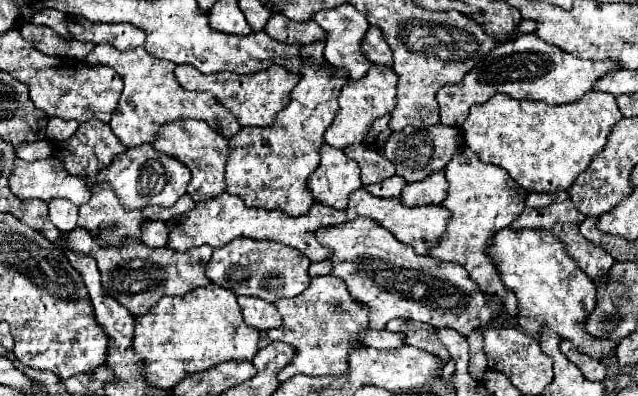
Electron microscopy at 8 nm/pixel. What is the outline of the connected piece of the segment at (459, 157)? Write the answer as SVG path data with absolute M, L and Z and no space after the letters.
M462 144L458 148L458 152L452 156L444 172L446 172L450 190L448 190L448 198L442 204L452 212L452 222L448 224L448 230L444 232L444 238L440 238L438 246L432 248L430 256L444 262L462 264L482 292L494 298L500 298L504 302L502 316L516 316L516 296L500 282L500 274L496 272L498 266L492 262L488 248L496 232L510 226L510 222L520 216L520 212L524 210L528 192L520 188L504 168L500 170L500 166L484 164L468 148L468 144Z

